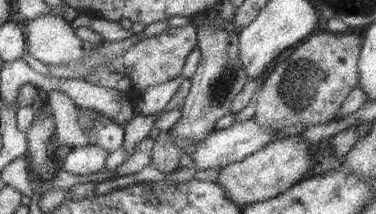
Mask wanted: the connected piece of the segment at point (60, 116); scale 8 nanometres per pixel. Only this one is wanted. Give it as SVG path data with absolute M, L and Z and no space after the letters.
M48 91L44 93L45 101L49 104L49 109L51 109L51 114L55 120L56 128L56 143L54 145L58 150L68 149L69 151L74 147L89 147L87 135L80 129L77 124L77 107L74 102L63 93L59 91Z

